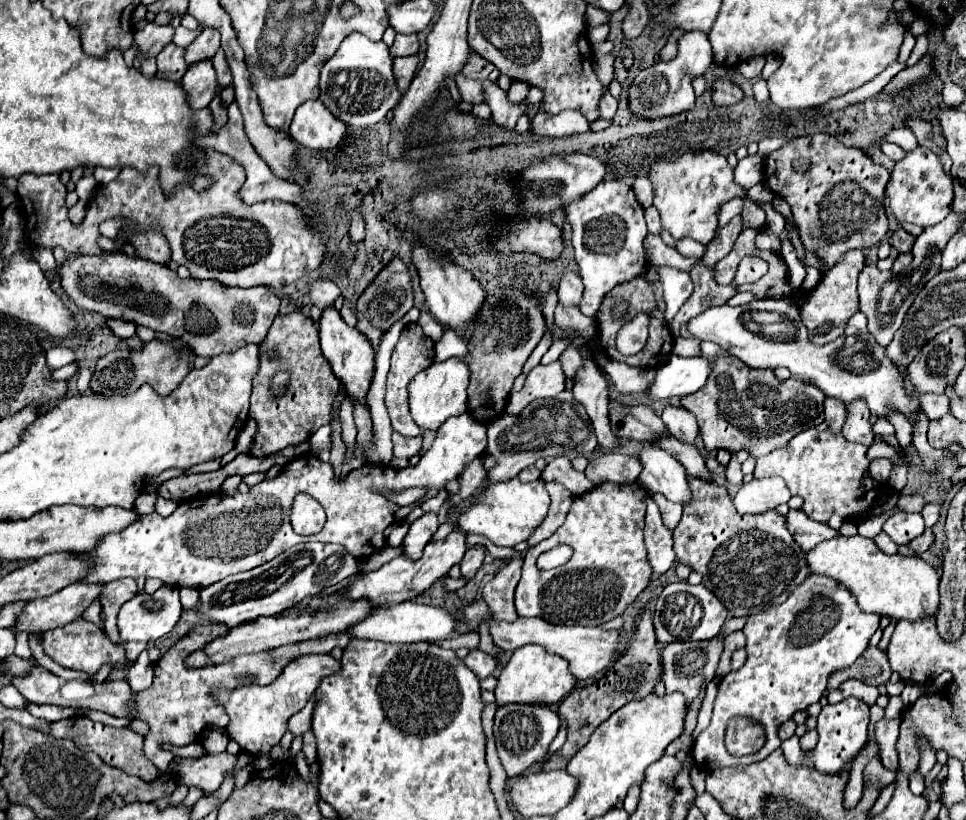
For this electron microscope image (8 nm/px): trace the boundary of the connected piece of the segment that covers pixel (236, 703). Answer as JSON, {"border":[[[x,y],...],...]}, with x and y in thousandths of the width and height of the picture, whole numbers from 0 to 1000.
{"border":[[[318,798],[318,805],[299,807],[295,817],[287,824],[287,829],[278,837],[256,834],[245,839],[243,844],[231,844],[231,839],[223,841],[223,851],[235,863],[235,871],[239,876],[235,885],[237,900],[247,905],[247,910],[262,922],[278,920],[278,915],[289,907],[291,898],[297,893],[299,876],[318,859],[334,827],[349,822],[351,817],[353,810],[343,798]]]}

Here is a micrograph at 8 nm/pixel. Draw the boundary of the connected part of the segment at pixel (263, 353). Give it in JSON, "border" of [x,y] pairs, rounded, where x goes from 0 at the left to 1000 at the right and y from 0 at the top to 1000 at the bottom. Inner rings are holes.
{"border":[[[312,380],[287,385],[283,390],[276,412],[268,422],[268,434],[274,437],[274,444],[268,444],[260,473],[260,507],[266,512],[268,527],[258,554],[274,559],[297,544],[318,539],[324,527],[328,527],[334,517],[341,517],[343,493],[351,478],[353,466],[332,429],[328,398]],[[289,449],[297,449],[297,454],[301,454],[301,468],[291,485],[281,488],[281,480],[276,478],[276,463],[281,463]]]}

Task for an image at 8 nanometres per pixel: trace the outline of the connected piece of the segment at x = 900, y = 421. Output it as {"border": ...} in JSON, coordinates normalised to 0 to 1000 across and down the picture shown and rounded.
{"border":[[[920,500],[918,512],[927,520],[927,532],[935,546],[943,544],[943,517],[939,507],[935,507],[931,500]]]}

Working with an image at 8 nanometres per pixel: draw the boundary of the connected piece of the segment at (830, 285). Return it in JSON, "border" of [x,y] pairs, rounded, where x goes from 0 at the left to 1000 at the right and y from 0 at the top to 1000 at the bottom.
{"border":[[[879,305],[875,312],[869,315],[869,320],[852,337],[848,349],[835,361],[831,378],[829,378],[829,393],[837,402],[840,417],[846,422],[858,420],[866,415],[879,393],[879,388],[889,378],[887,368],[887,337],[895,322],[891,305]]]}

